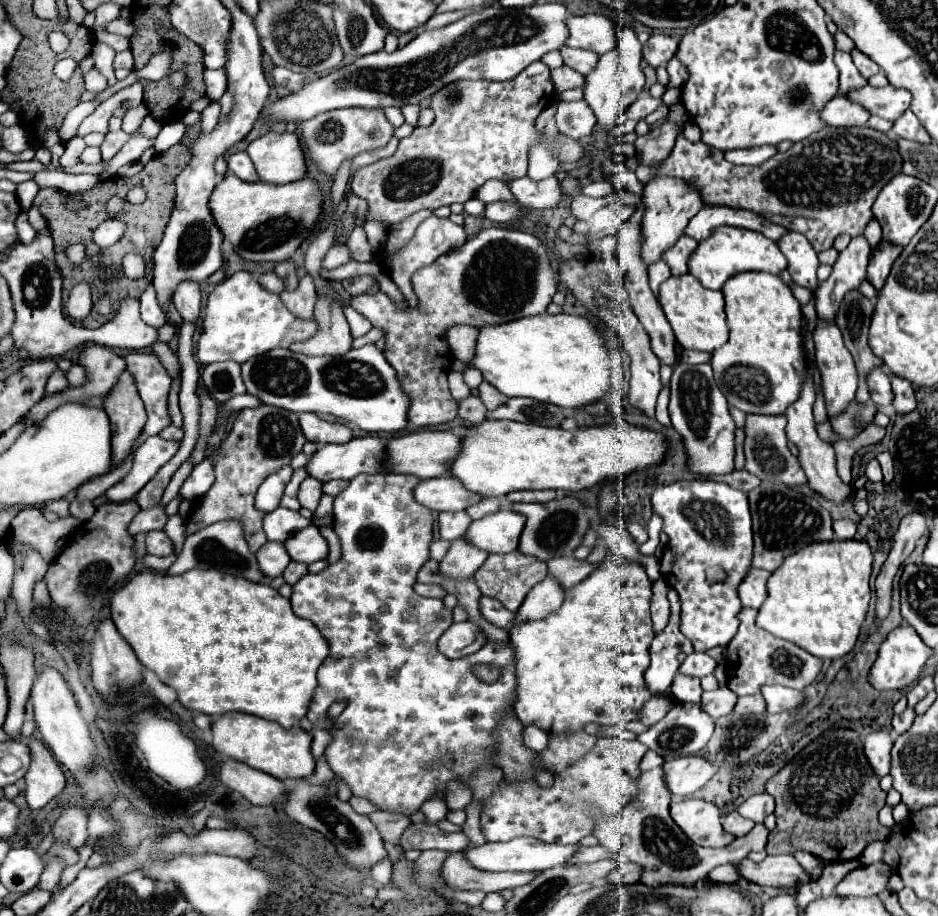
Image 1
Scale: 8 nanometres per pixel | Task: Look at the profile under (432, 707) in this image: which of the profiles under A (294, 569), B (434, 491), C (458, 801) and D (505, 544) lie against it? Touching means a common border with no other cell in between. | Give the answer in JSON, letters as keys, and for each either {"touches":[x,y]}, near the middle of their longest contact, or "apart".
{"A":{"touches":[300,579]},"B":{"touches":[417,501]},"C":{"touches":[454,781]},"D":"apart"}

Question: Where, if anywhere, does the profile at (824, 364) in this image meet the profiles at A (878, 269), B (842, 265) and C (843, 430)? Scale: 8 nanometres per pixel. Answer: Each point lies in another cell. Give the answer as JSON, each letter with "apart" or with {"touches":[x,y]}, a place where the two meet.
{"A":"apart","B":{"touches":[825,321]},"C":{"touches":[843,412]}}

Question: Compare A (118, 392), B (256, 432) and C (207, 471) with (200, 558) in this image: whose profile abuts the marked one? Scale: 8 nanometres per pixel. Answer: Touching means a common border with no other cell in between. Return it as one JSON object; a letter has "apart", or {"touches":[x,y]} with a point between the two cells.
{"A":"apart","B":{"touches":[228,520]},"C":"apart"}

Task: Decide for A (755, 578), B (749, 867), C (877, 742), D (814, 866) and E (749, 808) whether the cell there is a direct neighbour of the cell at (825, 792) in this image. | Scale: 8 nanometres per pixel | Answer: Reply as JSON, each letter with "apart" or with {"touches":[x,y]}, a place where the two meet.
{"A":"apart","B":{"touches":[781,853]},"C":{"touches":[868,762]},"D":{"touches":[806,851]},"E":{"touches":[773,797]}}

